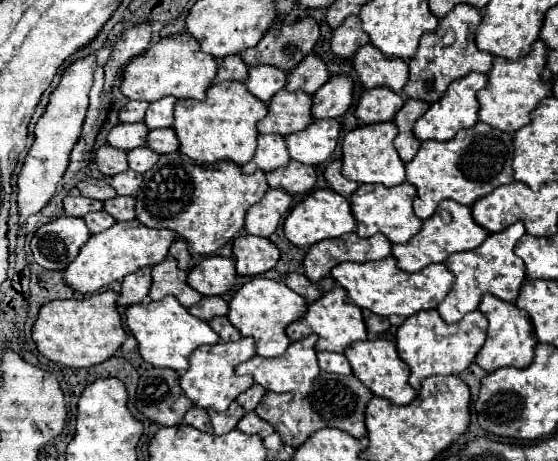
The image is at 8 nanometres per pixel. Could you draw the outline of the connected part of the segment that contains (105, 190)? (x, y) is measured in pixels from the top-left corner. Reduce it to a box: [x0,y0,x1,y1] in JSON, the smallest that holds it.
[76,179,116,201]

